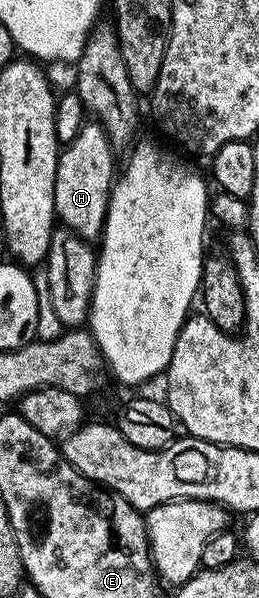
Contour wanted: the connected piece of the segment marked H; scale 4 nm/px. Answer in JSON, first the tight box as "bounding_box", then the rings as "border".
{"bounding_box":[54,120,116,240],"border":[[[90,120],[82,125],[80,132],[76,132],[72,141],[65,143],[64,149],[58,155],[56,184],[54,185],[54,212],[57,221],[65,229],[76,232],[87,240],[101,239],[102,227],[106,225],[106,209],[110,206],[110,192],[116,181],[116,166],[114,170],[112,153],[114,152],[104,128]]]}

